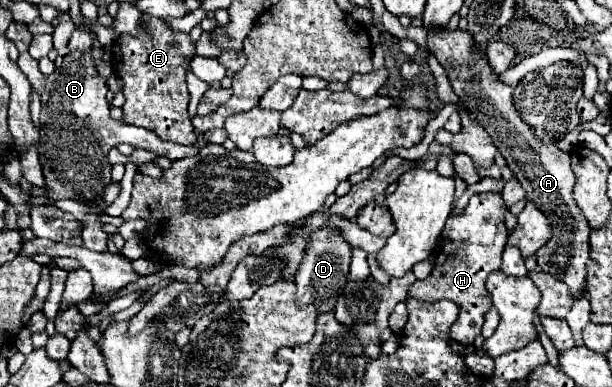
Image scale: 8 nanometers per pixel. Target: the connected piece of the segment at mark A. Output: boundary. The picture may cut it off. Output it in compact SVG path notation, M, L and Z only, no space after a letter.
M458 29L428 31L428 47L430 53L434 53L436 59L442 63L442 67L446 69L452 89L460 97L460 101L468 107L470 117L478 121L492 137L492 143L506 159L508 169L522 183L526 197L548 217L552 225L552 237L536 251L536 261L540 269L564 281L574 299L582 297L586 293L586 277L588 277L586 263L590 259L588 237L592 229L588 225L588 219L580 213L580 207L572 197L576 175L572 173L570 167L570 155L566 151L560 151L554 145L544 145L536 139L530 125L514 109L512 87L496 79L498 75L490 69L486 55L474 53L470 33Z

